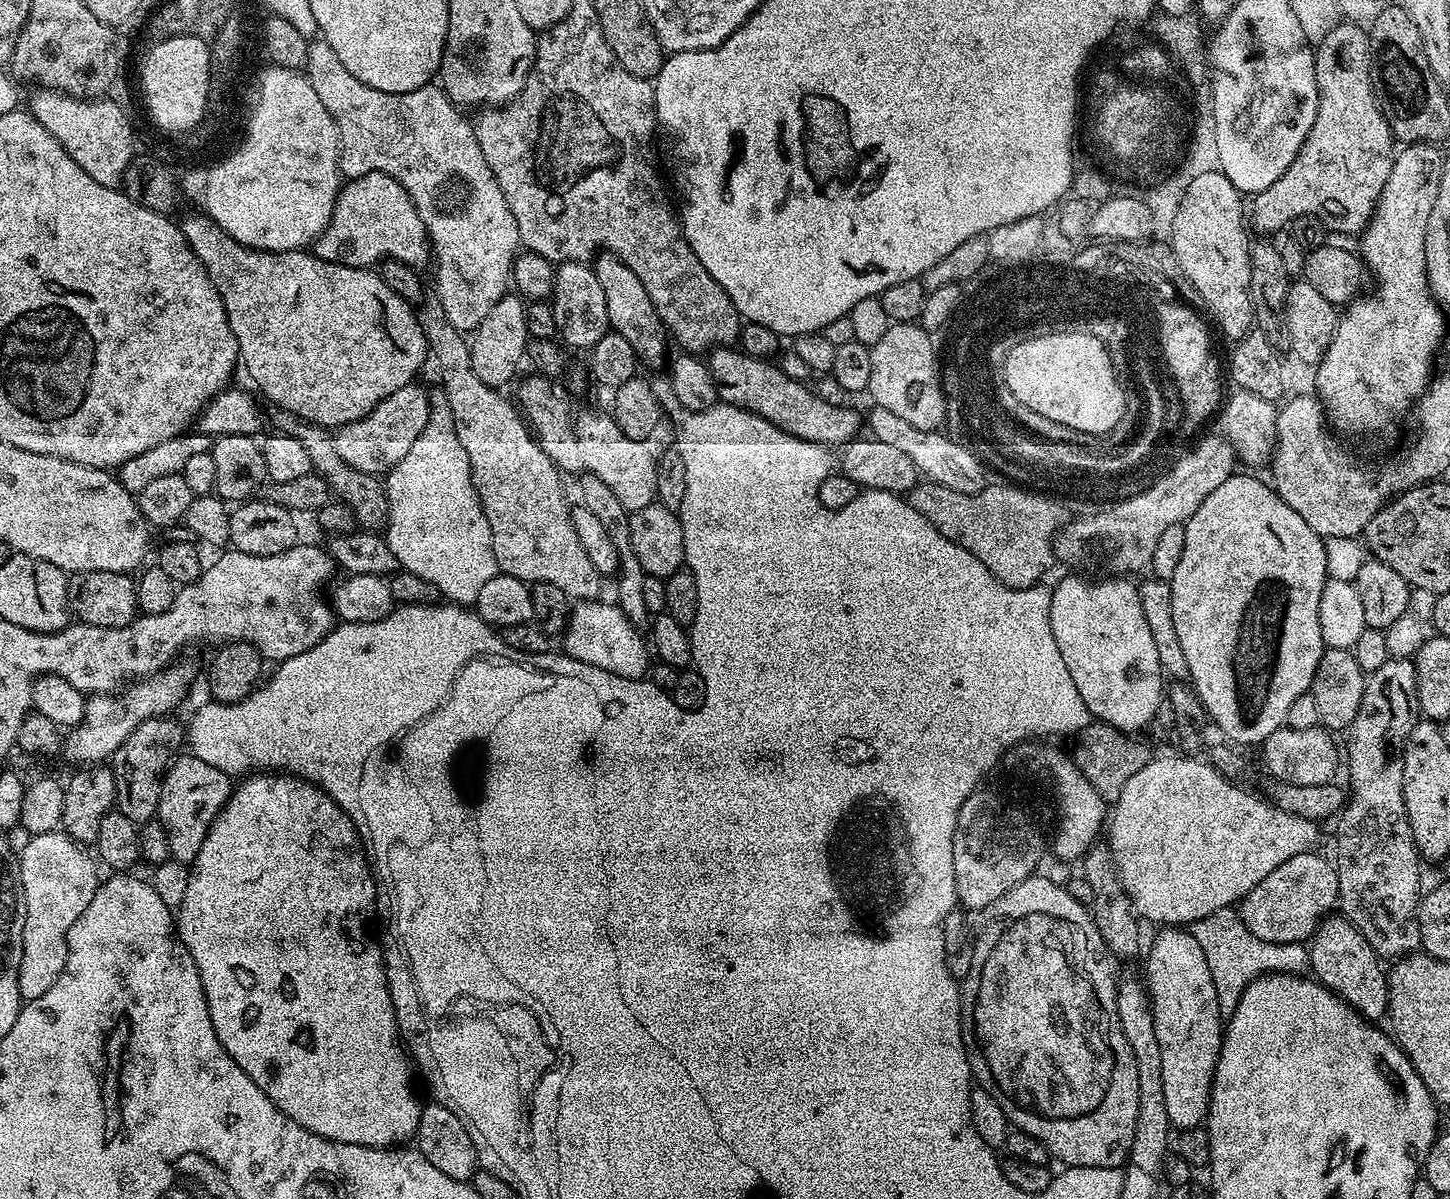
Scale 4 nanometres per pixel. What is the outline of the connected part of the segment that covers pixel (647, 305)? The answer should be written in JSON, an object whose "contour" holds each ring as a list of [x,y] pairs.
{"contour":[[[601,251],[594,260],[594,271],[598,283],[602,286],[602,294],[606,298],[606,314],[611,331],[617,332],[634,348],[634,354],[645,365],[660,364],[664,360],[664,351],[670,345],[670,337],[662,318],[658,318],[658,310],[654,310],[654,302],[650,302],[650,294],[642,282],[638,282],[638,274],[626,266],[612,252]]]}

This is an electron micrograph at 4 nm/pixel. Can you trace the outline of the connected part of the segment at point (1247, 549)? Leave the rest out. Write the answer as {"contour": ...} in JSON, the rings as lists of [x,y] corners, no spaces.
{"contour":[[[1233,474],[1202,502],[1204,508],[1191,513],[1184,524],[1186,542],[1182,546],[1182,558],[1178,558],[1178,566],[1174,570],[1172,579],[1172,605],[1174,606],[1174,630],[1178,633],[1178,643],[1186,653],[1186,666],[1190,677],[1191,687],[1194,689],[1201,706],[1204,707],[1207,719],[1213,720],[1233,745],[1256,744],[1263,745],[1274,730],[1285,727],[1290,714],[1290,705],[1302,693],[1309,691],[1314,678],[1314,670],[1318,670],[1318,662],[1325,650],[1322,638],[1322,626],[1318,626],[1318,602],[1322,602],[1322,590],[1330,578],[1326,570],[1325,538],[1310,530],[1309,524],[1303,520],[1298,510],[1290,510],[1286,502],[1277,494],[1271,483],[1263,484],[1256,476],[1240,476]]]}

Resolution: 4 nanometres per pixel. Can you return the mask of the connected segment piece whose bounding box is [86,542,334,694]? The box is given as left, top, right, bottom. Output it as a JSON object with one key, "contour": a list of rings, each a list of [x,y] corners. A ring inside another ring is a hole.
{"contour":[[[298,542],[290,550],[286,550],[282,554],[270,554],[269,556],[255,556],[254,554],[242,554],[235,550],[224,550],[220,557],[213,564],[209,563],[200,576],[189,584],[183,585],[177,591],[174,602],[170,606],[170,610],[166,610],[162,614],[154,614],[146,616],[137,615],[135,620],[131,620],[126,626],[118,626],[117,628],[99,628],[98,626],[87,626],[86,634],[88,634],[88,688],[87,691],[92,694],[116,694],[121,691],[133,678],[143,678],[152,676],[155,672],[161,672],[167,668],[169,664],[177,659],[176,656],[183,648],[188,648],[191,644],[214,644],[213,646],[221,646],[229,641],[252,643],[261,653],[265,661],[279,662],[294,658],[294,654],[302,654],[306,650],[310,650],[318,642],[322,642],[322,638],[326,638],[326,634],[330,634],[334,627],[334,613],[332,605],[320,591],[324,588],[324,583],[328,579],[333,579],[334,561],[323,547],[315,548],[312,544],[304,544]]]}

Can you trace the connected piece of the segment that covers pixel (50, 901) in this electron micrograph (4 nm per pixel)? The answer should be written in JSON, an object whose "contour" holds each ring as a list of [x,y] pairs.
{"contour":[[[62,830],[31,837],[26,848],[18,854],[18,888],[22,893],[24,941],[20,963],[20,999],[27,1002],[42,998],[58,974],[66,966],[68,931],[90,906],[98,887],[96,864],[87,847],[71,840]]]}

